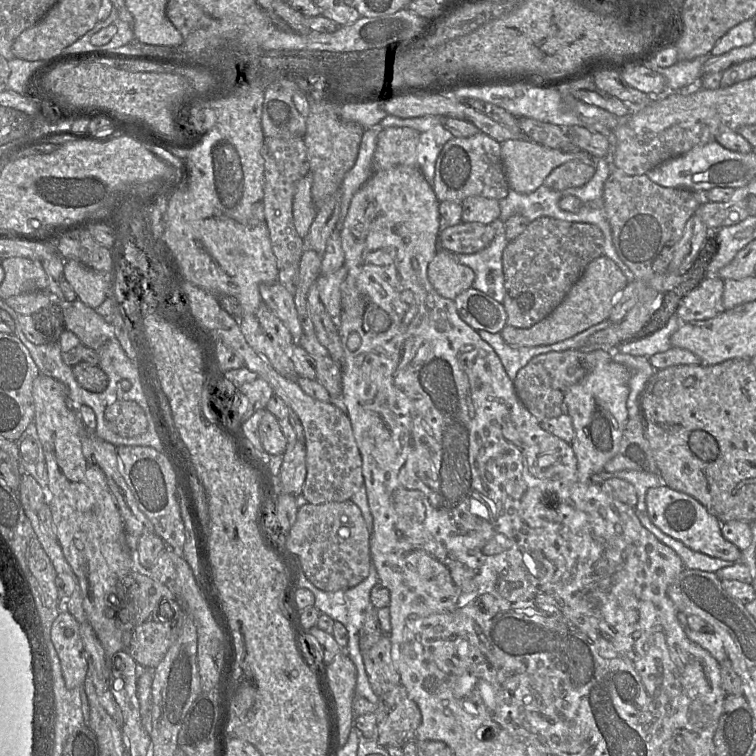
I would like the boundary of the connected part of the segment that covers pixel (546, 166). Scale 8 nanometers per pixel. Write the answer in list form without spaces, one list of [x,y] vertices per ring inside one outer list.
[[[530,138],[506,140],[500,146],[501,160],[508,186],[521,194],[535,191],[544,183],[553,169],[568,161],[581,161],[594,166],[594,158],[584,150],[561,151],[545,147]]]

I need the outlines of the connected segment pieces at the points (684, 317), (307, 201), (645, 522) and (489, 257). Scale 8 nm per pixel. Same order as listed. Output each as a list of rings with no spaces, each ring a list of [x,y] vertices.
[[[717,275],[708,276],[683,297],[676,314],[684,323],[714,318],[725,311],[723,292],[724,281]]]
[[[309,172],[297,182],[293,197],[292,213],[294,226],[302,239],[307,235],[317,213],[311,196],[311,186],[312,175]]]
[[[637,512],[637,517],[641,524],[650,531],[661,543],[673,549],[681,558],[686,569],[699,569],[706,572],[716,572],[727,566],[732,566],[734,562],[710,557],[704,553],[694,551],[684,545],[681,541],[663,533],[656,527],[648,517],[646,512]]]
[[[500,218],[493,221],[490,226],[494,229],[495,235],[485,249],[474,254],[455,253],[454,258],[473,270],[475,274],[473,289],[477,289],[503,304],[505,288],[502,254],[508,240],[504,222]]]

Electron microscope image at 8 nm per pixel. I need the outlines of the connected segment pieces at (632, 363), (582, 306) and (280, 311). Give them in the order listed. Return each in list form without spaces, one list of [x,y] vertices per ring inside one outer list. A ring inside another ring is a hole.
[[[617,349],[608,350],[610,350],[613,361],[624,365],[630,372],[627,410],[629,418],[638,416],[640,415],[639,396],[654,374],[655,369],[650,364],[649,357],[632,356],[621,353]]]
[[[601,255],[592,260],[562,302],[543,320],[529,328],[506,325],[500,332],[503,340],[514,347],[555,344],[608,319],[614,303],[628,281],[614,261]]]
[[[278,281],[260,284],[259,292],[262,301],[289,330],[294,345],[299,345],[303,330],[298,320],[293,295]]]

